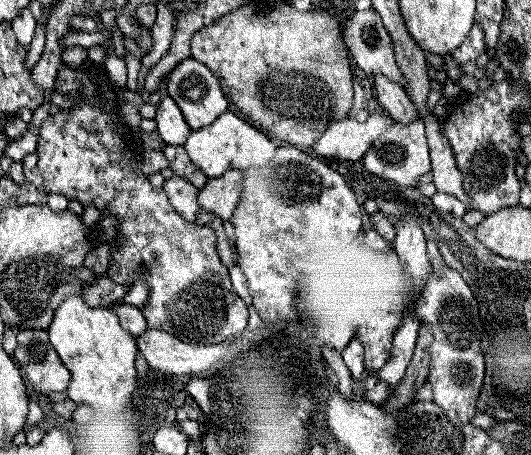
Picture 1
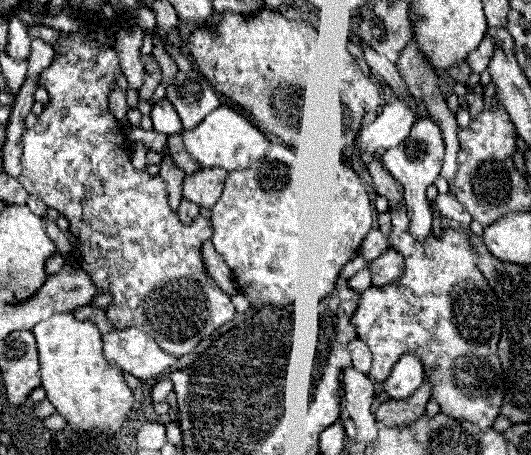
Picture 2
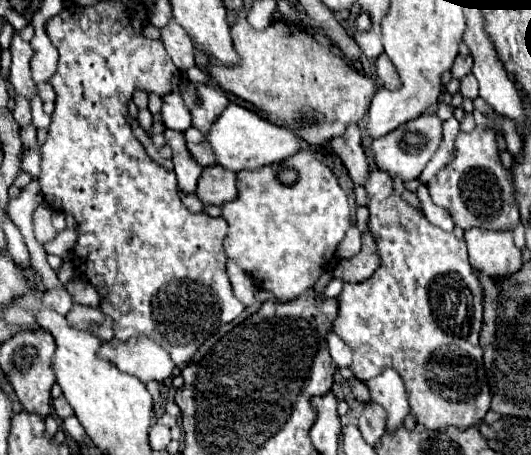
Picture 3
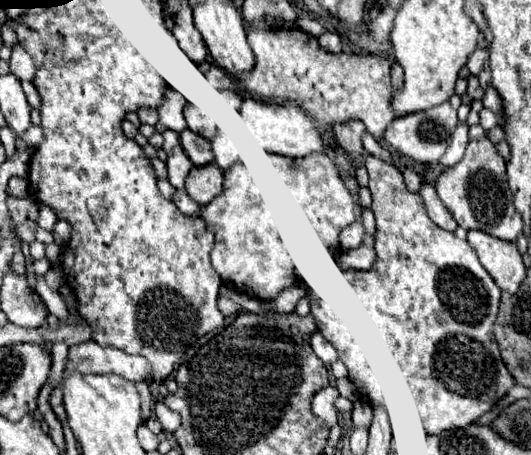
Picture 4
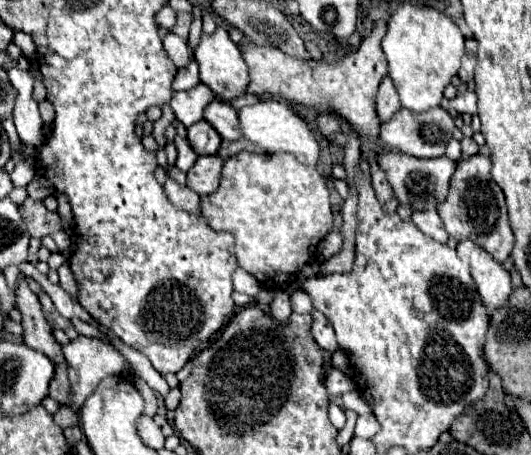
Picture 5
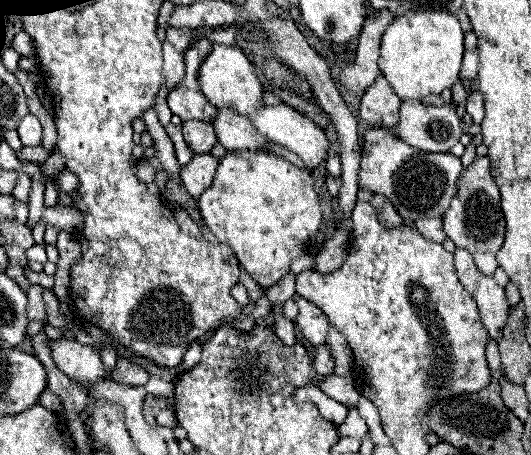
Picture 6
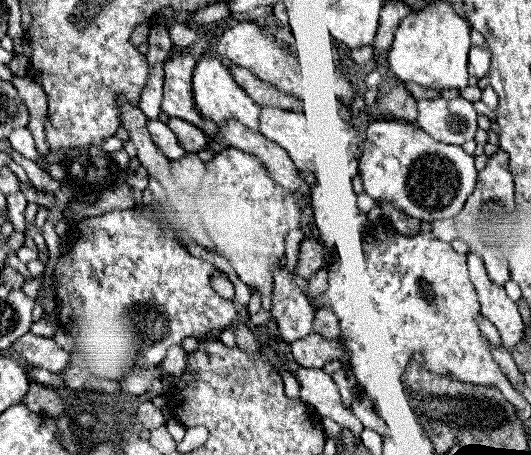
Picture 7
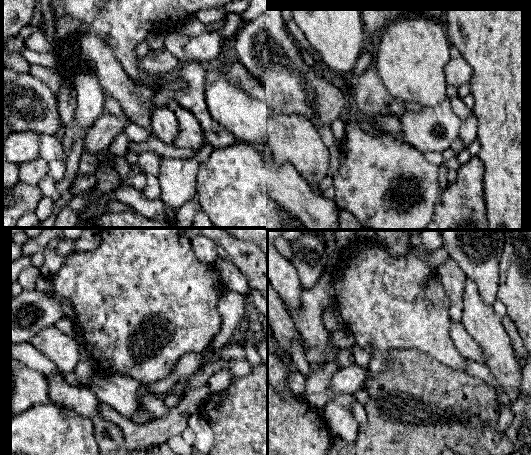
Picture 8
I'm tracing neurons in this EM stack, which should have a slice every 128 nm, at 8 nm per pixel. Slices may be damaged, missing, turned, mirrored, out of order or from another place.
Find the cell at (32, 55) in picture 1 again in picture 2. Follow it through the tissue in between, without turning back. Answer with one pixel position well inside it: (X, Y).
(16, 70)

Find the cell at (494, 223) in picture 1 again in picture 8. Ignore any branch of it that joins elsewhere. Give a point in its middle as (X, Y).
(486, 328)

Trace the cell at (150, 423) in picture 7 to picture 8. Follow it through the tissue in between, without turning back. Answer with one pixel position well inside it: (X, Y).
(156, 406)

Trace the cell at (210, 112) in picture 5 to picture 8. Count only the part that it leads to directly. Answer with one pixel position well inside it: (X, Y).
(282, 182)

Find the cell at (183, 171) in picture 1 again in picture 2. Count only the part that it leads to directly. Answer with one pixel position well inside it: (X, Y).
(175, 149)

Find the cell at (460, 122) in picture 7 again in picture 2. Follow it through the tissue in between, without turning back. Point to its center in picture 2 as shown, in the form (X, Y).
(417, 162)

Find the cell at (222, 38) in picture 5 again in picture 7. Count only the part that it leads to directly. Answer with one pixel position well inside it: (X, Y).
(219, 96)

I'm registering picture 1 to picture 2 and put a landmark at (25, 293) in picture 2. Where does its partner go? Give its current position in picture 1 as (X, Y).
(36, 294)

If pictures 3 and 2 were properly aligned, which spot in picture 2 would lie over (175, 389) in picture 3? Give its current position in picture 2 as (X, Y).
(162, 388)

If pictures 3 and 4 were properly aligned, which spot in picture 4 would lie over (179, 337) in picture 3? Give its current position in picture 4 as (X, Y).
(167, 344)

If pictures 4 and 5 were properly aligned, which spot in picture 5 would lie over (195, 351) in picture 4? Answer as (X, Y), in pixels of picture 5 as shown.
(207, 344)

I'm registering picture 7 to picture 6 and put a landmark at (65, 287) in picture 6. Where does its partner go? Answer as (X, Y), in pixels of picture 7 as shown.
(60, 288)

